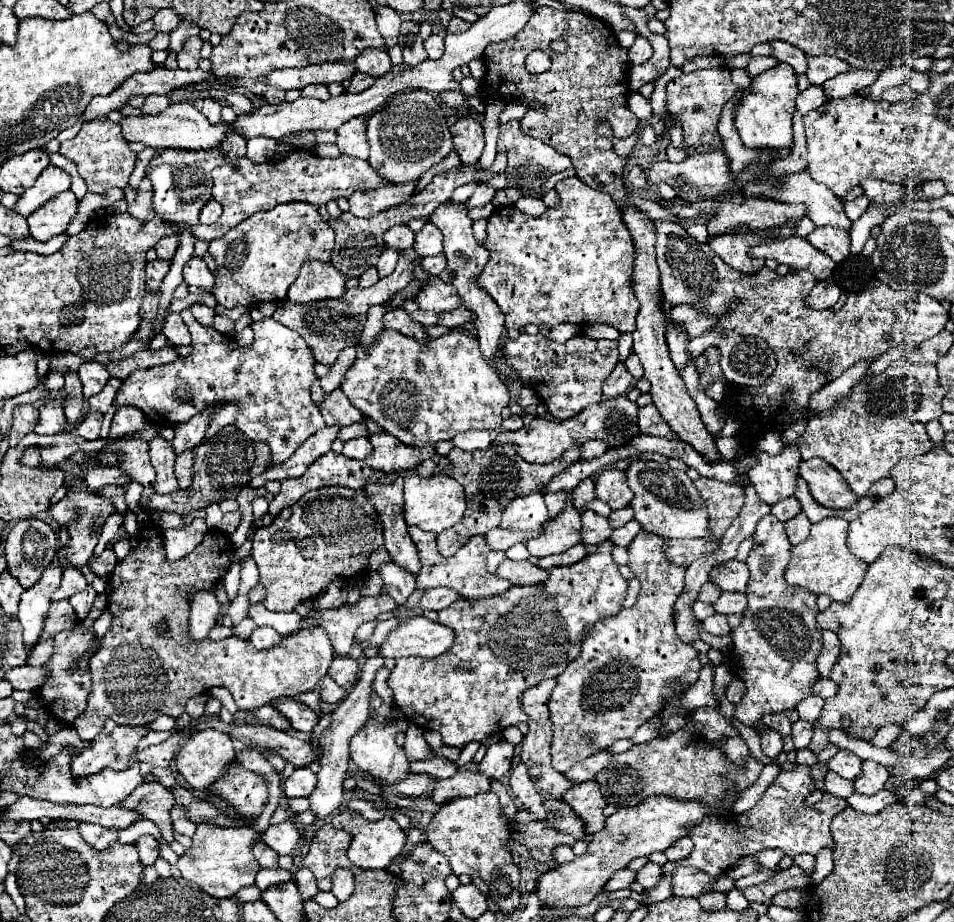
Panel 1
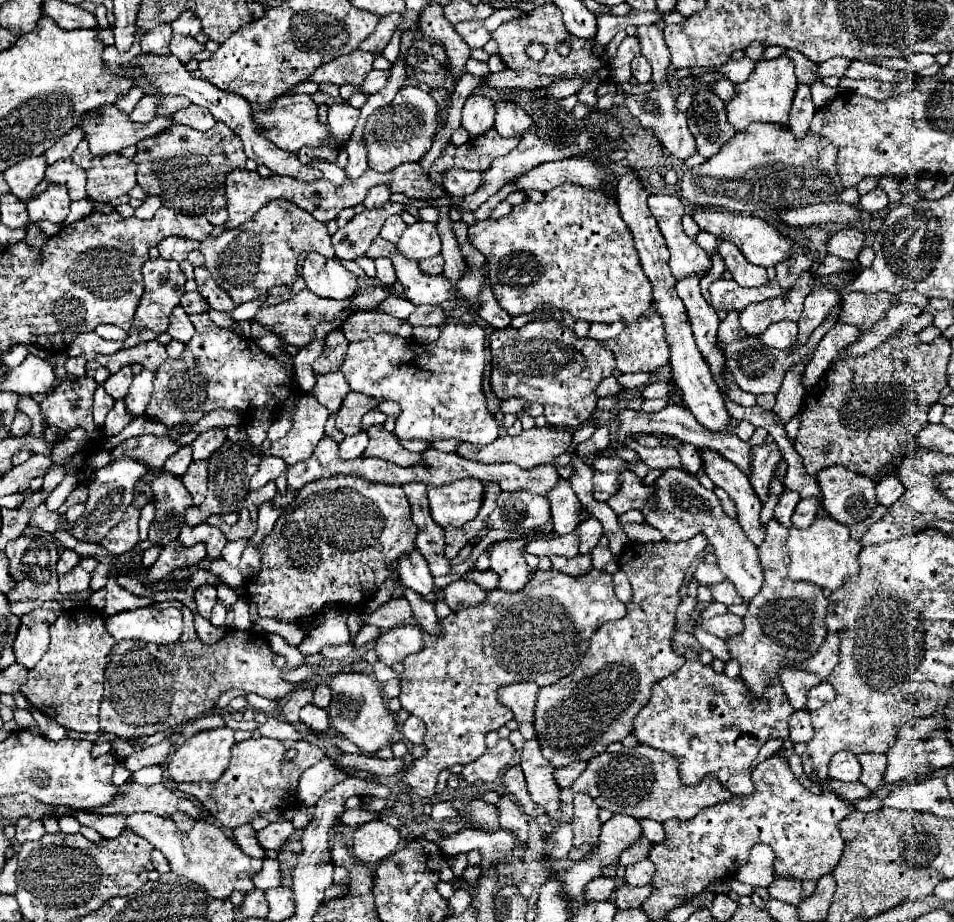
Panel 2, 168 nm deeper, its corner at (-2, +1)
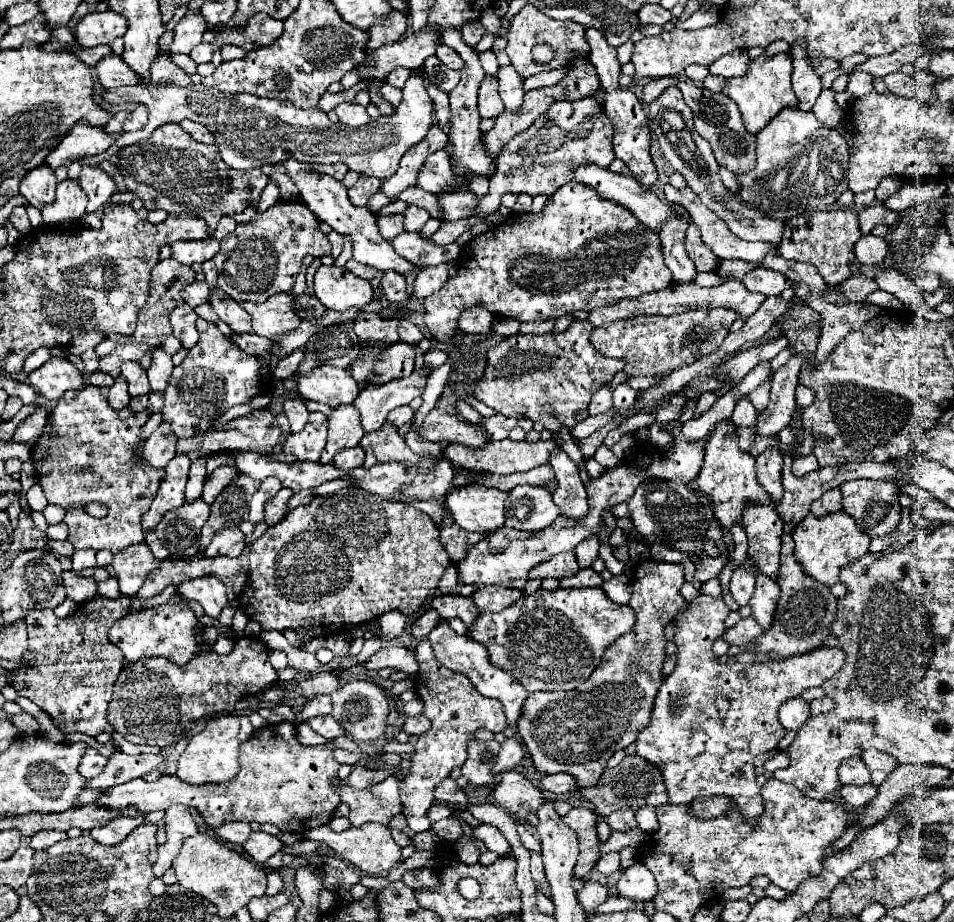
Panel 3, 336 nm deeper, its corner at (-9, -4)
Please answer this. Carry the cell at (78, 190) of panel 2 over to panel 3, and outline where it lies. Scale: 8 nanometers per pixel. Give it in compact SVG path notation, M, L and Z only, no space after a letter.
M85 166L81 170L79 184L81 184L81 188L85 190L85 194L89 198L87 212L99 210L117 192L117 186L115 186L113 178L107 176L101 168L93 168L93 166Z

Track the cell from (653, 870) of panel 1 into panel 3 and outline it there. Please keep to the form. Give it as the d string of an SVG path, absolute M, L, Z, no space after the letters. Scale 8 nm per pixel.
M635 862L625 872L621 872L619 882L617 882L617 892L623 898L635 900L635 902L647 902L655 898L657 882L653 874L645 868L645 864Z

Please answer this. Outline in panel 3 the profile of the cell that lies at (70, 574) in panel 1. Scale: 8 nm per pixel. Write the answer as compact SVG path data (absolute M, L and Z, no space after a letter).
M63 572L63 584L65 584L65 592L71 600L75 600L77 604L87 602L89 598L93 598L97 594L97 584L93 578L83 578L75 572Z

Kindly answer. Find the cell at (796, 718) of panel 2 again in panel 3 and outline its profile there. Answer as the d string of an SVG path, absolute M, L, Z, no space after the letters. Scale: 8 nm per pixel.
M799 696L789 698L779 708L779 720L781 720L785 730L799 730L809 716L811 716L809 714L809 702L805 702Z

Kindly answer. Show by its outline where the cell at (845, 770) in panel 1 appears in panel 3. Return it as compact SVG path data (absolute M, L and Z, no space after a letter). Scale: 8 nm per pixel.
M847 758L839 766L839 782L841 784L857 784L863 786L871 780L871 774L861 758Z

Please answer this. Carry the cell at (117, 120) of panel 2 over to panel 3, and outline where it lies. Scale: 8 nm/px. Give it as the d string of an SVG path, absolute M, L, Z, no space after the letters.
M77 122L67 136L49 152L49 156L43 160L49 168L69 166L75 160L81 160L85 156L97 156L103 154L119 134L107 134L103 128L89 126L87 122Z

